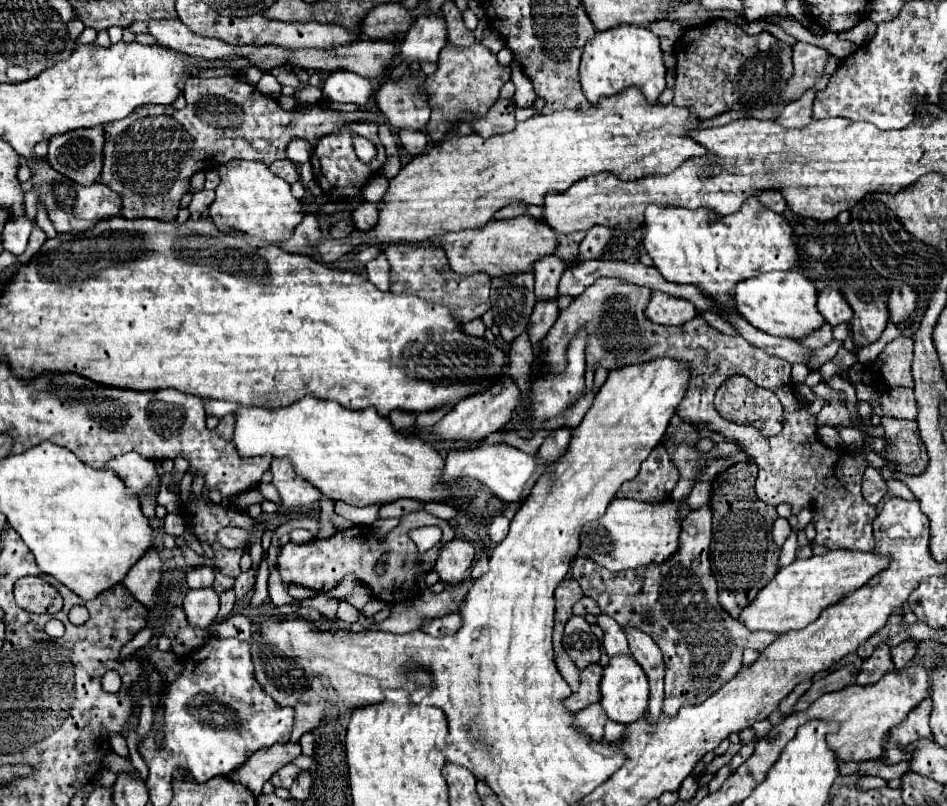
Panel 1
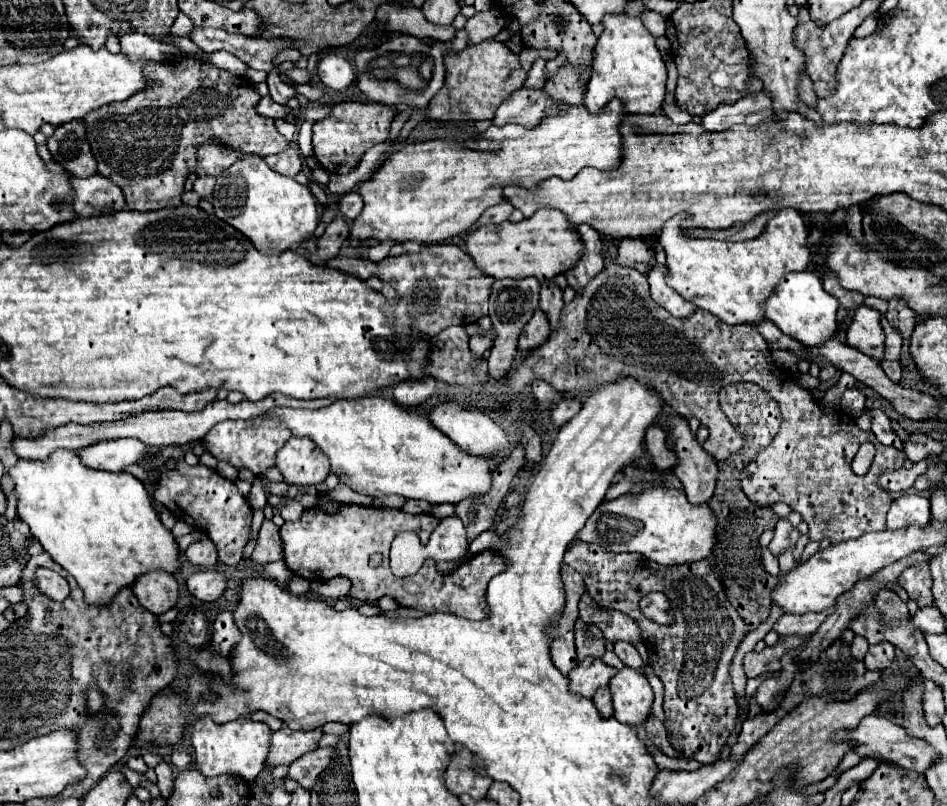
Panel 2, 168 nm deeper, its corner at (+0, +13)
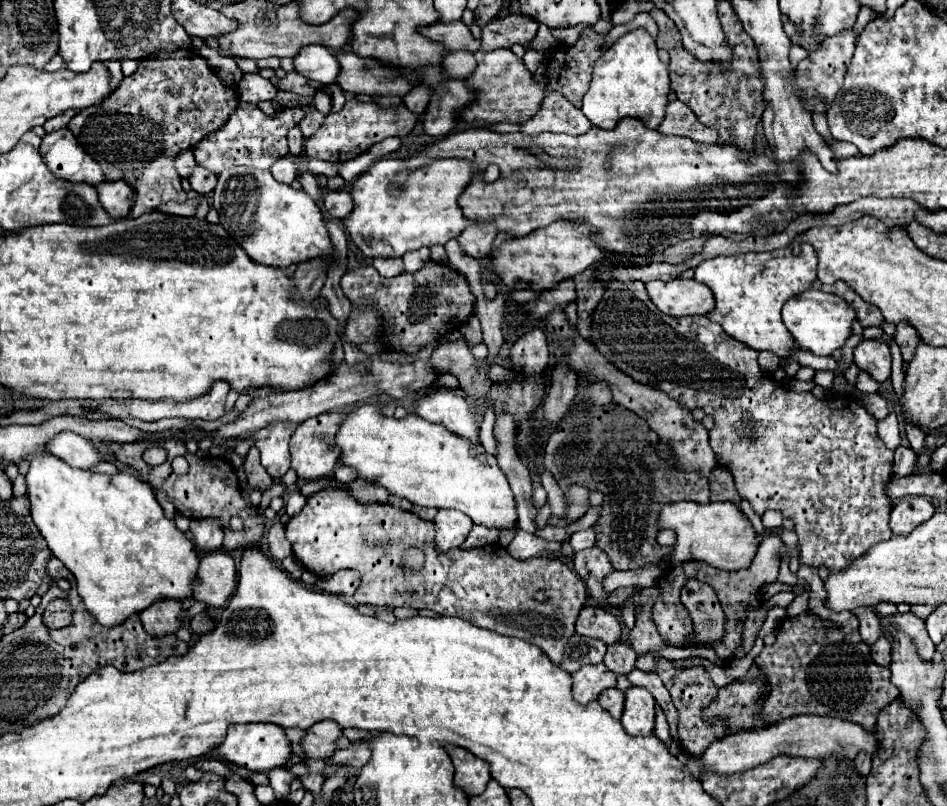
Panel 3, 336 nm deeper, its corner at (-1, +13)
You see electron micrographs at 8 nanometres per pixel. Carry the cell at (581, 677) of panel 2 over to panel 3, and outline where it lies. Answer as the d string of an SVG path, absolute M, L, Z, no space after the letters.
M604 664L584 666L580 668L580 672L572 674L572 680L574 680L572 688L574 700L578 700L580 704L588 704L596 700L604 690L616 686L616 674L610 672Z

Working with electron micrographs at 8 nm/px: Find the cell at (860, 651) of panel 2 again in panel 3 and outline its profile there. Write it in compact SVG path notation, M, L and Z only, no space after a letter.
M856 608L852 614L856 614L856 618L860 620L860 634L862 634L864 642L874 644L874 640L880 638L880 634L882 634L878 616L868 608Z

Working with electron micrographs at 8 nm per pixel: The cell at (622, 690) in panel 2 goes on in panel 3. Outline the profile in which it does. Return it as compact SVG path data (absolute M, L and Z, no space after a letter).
M632 686L626 692L624 714L620 718L630 736L648 736L654 732L654 700L646 688Z

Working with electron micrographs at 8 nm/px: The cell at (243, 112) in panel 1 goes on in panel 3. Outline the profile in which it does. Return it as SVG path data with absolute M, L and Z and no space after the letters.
M180 49L176 52L152 54L138 64L138 70L132 76L126 76L112 96L104 98L100 104L80 110L68 124L76 140L84 150L102 166L106 180L124 180L136 190L136 204L130 212L132 218L138 218L146 212L152 212L158 204L174 200L184 202L186 192L182 190L180 176L174 168L174 158L186 148L198 144L206 134L222 128L230 114L238 106L238 94L232 88L226 88L216 72L206 64L202 56Z

